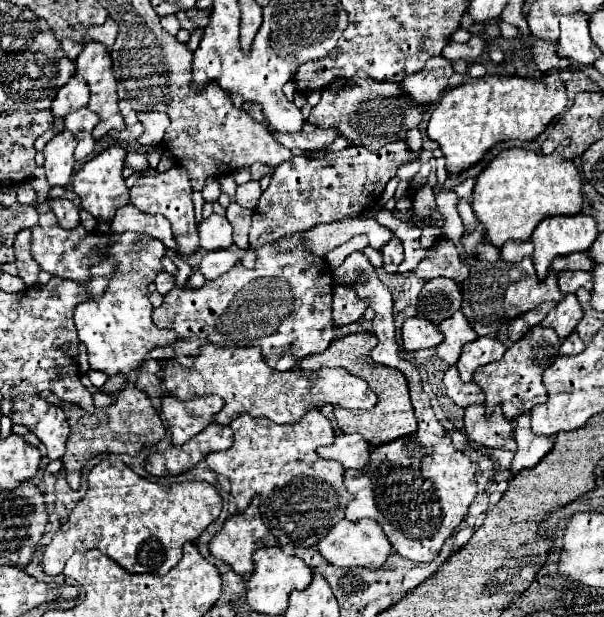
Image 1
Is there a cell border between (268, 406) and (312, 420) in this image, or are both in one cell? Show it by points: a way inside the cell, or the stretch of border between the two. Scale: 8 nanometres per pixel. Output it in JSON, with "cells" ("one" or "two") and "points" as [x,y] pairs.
{"cells":"two","points":[[232,421],[241,413],[248,413],[251,417],[266,417],[273,423],[291,424],[300,421],[301,417],[311,409],[317,408],[321,410]]}

